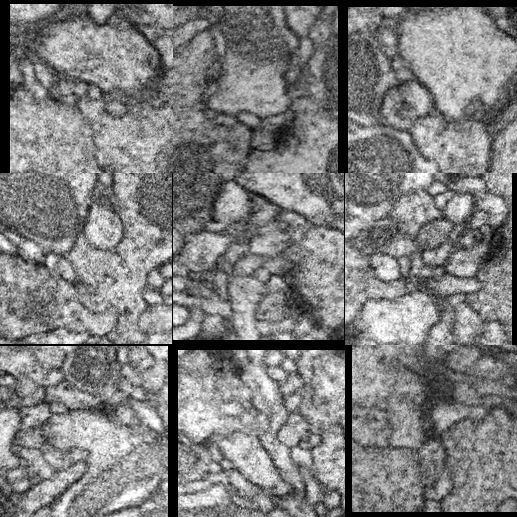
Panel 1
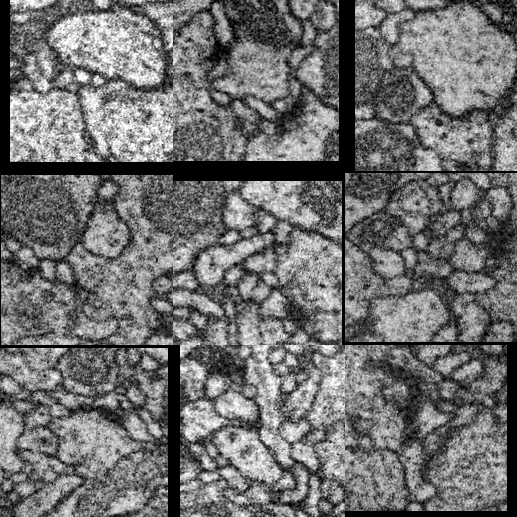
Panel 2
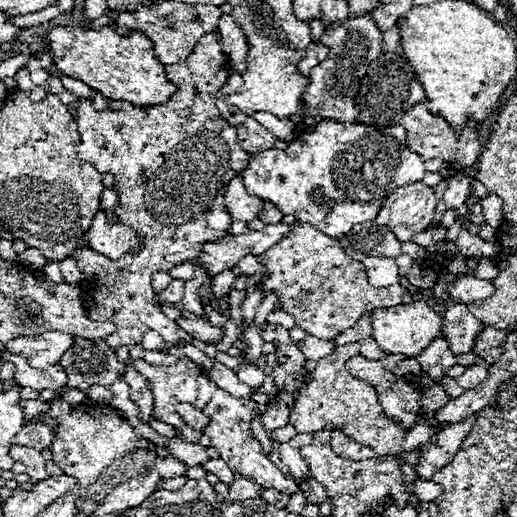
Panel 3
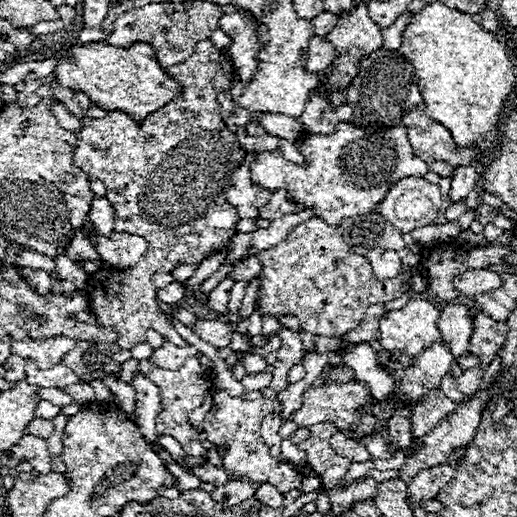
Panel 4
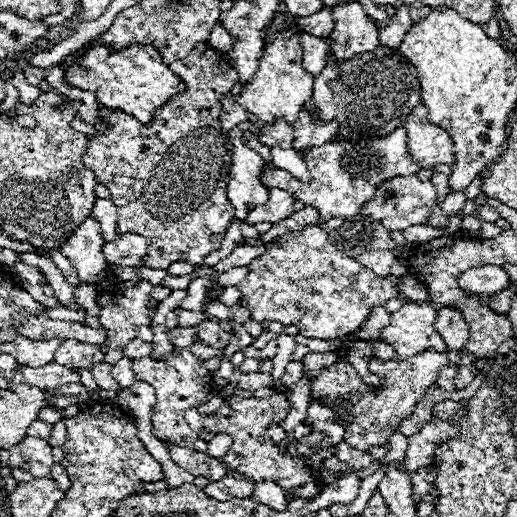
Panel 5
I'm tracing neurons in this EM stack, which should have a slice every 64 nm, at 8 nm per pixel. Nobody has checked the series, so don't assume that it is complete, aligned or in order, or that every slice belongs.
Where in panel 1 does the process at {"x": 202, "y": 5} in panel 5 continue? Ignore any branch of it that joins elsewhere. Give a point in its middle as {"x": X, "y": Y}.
{"x": 172, "y": 44}

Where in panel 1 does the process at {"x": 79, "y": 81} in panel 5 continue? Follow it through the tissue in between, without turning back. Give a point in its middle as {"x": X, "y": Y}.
{"x": 119, "y": 57}

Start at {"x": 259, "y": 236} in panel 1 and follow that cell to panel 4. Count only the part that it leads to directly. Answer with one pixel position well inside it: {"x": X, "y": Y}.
{"x": 242, "y": 272}

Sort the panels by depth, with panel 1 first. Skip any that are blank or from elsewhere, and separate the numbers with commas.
1, 2, 3, 4, 5

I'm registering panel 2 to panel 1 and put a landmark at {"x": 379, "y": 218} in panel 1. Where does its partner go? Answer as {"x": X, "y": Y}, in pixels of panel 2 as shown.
{"x": 380, "y": 211}

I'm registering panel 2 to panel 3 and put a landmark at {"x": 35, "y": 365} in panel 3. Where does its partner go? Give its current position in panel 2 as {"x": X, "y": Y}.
{"x": 32, "y": 368}

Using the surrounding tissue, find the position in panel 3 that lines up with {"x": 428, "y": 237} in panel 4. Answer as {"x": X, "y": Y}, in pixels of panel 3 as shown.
{"x": 422, "y": 241}

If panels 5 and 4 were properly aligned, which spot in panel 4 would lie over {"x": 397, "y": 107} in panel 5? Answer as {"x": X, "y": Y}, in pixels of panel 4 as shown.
{"x": 398, "y": 103}

